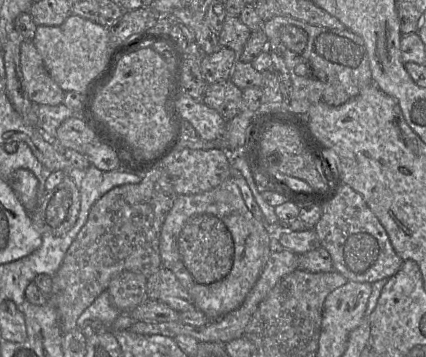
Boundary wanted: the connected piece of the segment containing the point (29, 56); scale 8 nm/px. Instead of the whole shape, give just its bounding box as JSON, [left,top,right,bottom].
[20,40,65,106]

